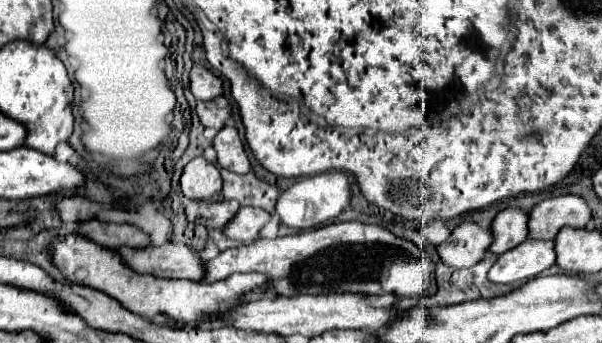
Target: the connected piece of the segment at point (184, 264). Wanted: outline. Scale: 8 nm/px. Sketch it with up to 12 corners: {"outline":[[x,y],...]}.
{"outline":[[183,243],[117,249],[137,273],[201,281],[205,261]]}

